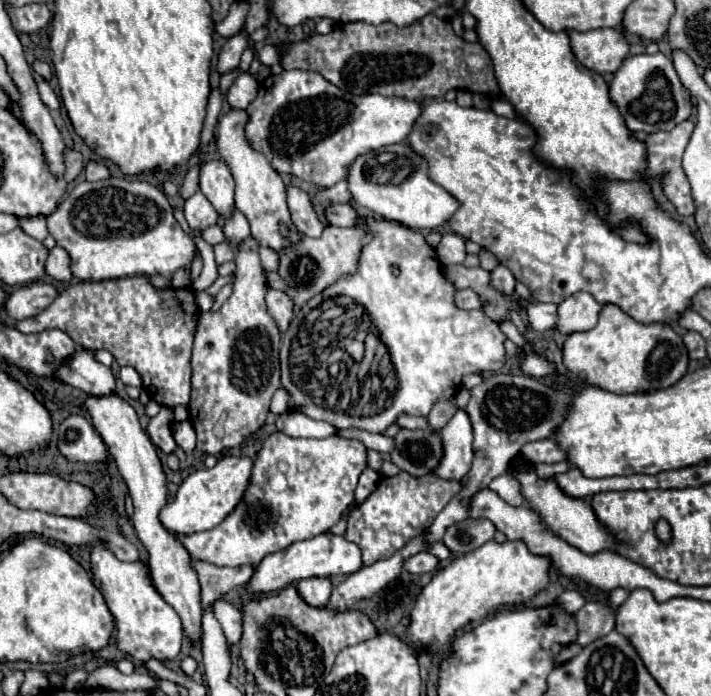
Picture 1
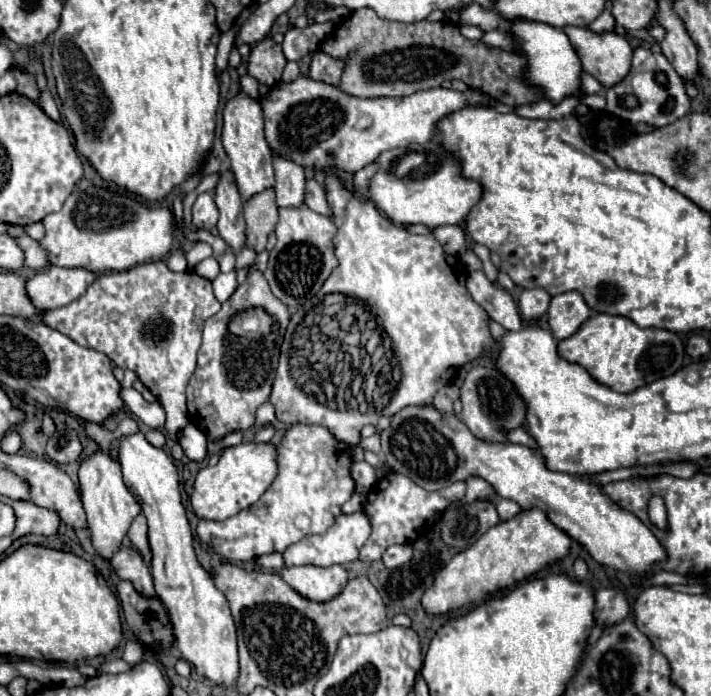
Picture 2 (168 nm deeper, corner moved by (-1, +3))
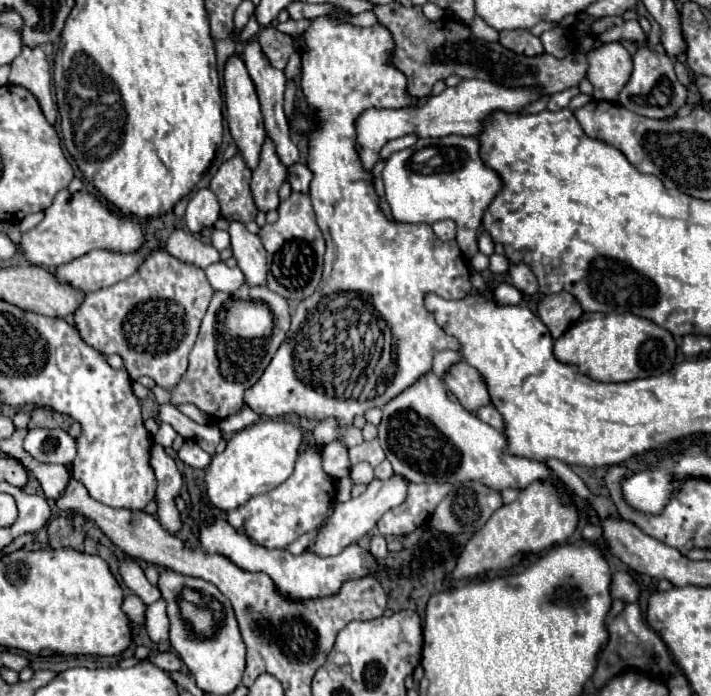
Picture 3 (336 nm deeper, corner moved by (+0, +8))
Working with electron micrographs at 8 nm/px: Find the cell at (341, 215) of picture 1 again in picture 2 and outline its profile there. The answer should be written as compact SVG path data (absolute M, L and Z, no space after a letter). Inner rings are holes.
M307 181L307 195L305 195L305 205L309 209L313 209L315 213L319 215L325 215L325 217L333 217L331 213L331 207L329 207L329 201L325 197L325 191L323 187L317 183L317 181Z

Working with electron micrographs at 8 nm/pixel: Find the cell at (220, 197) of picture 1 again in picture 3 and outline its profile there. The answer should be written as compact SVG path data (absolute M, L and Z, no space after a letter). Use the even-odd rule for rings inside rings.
M230 222L230 238L232 252L238 262L238 268L244 272L244 280L248 286L266 286L266 254L260 238L250 234L242 222Z

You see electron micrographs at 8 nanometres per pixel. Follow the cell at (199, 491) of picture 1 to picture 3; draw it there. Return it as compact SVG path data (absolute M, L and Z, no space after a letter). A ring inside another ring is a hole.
M260 420L236 432L224 452L214 454L206 470L206 496L214 508L234 510L254 496L266 494L280 486L292 472L294 462L308 434L294 422L286 420Z

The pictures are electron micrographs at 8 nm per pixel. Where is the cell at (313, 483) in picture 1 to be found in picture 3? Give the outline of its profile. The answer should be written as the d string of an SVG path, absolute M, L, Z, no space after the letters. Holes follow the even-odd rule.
M306 446L306 450L300 452L296 460L292 476L284 484L280 484L276 490L270 490L268 494L250 498L236 510L230 510L228 522L236 530L244 532L252 542L264 548L286 548L288 544L298 540L308 530L314 530L322 522L334 494L336 482L324 474L320 450Z

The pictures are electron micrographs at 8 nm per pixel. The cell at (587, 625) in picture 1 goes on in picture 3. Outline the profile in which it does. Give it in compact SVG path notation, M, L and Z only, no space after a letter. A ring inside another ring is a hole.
M620 570L614 574L614 578L612 578L612 596L614 598L620 598L630 604L630 602L638 600L638 594L640 594L640 586L630 572Z

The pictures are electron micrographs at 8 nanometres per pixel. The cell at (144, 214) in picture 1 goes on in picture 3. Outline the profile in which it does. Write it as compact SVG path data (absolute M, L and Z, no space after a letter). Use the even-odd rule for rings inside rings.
M60 190L52 206L44 214L44 220L38 226L28 232L22 232L20 252L30 264L44 266L48 270L72 262L74 258L80 258L96 248L136 250L136 246L140 246L140 238L144 236L140 224L134 218L112 214L106 204L82 190L74 194L70 194L68 190Z

